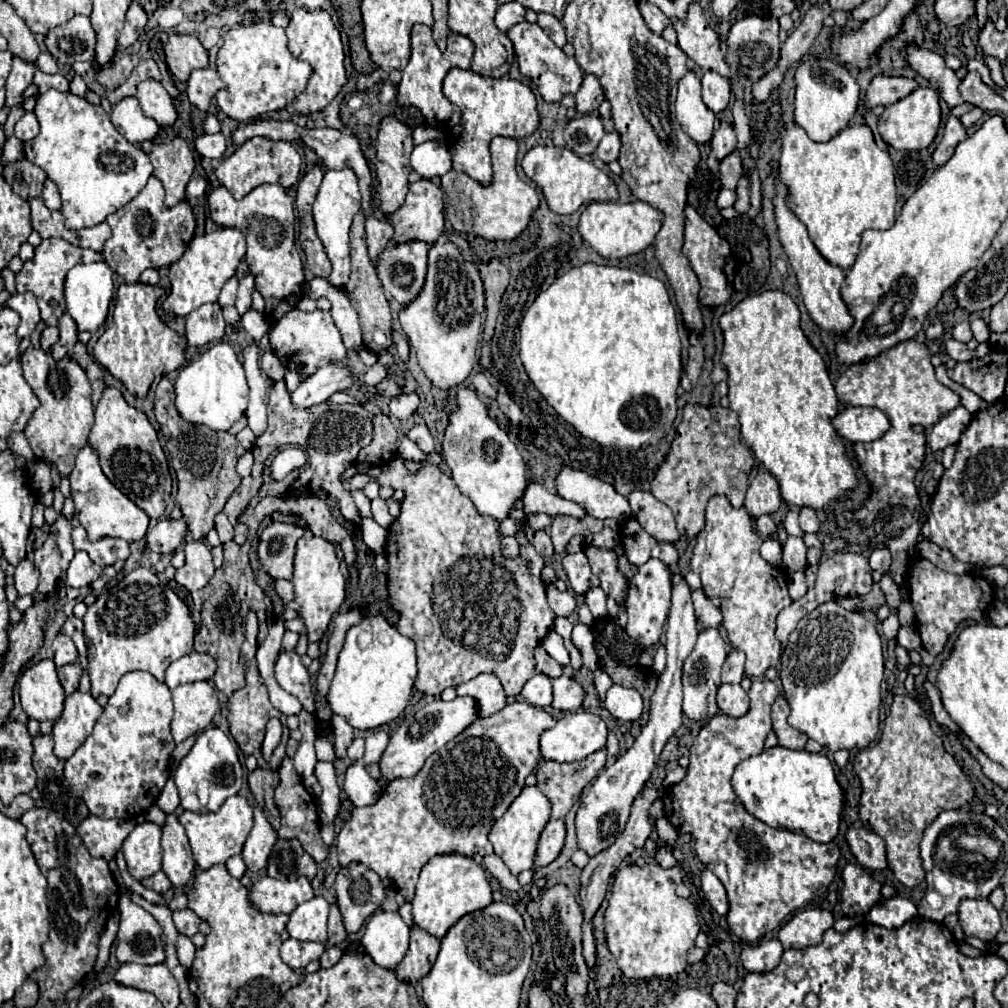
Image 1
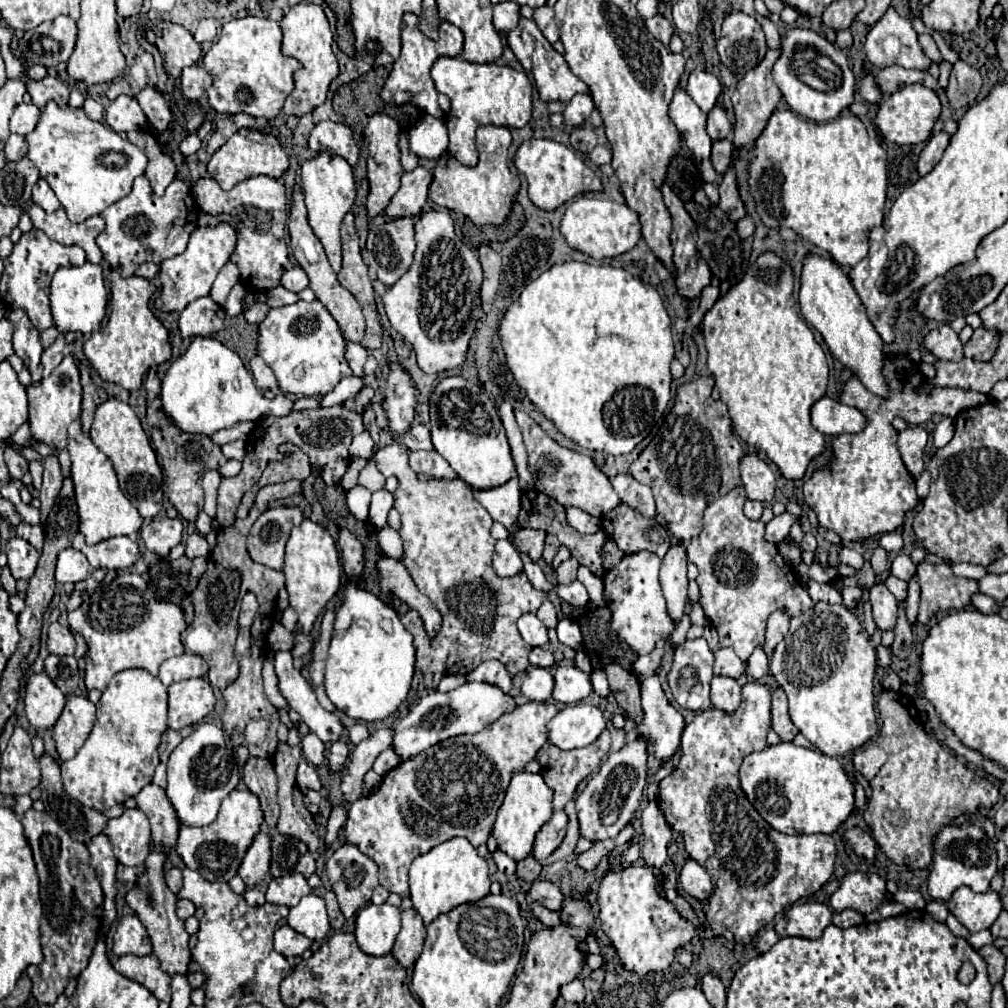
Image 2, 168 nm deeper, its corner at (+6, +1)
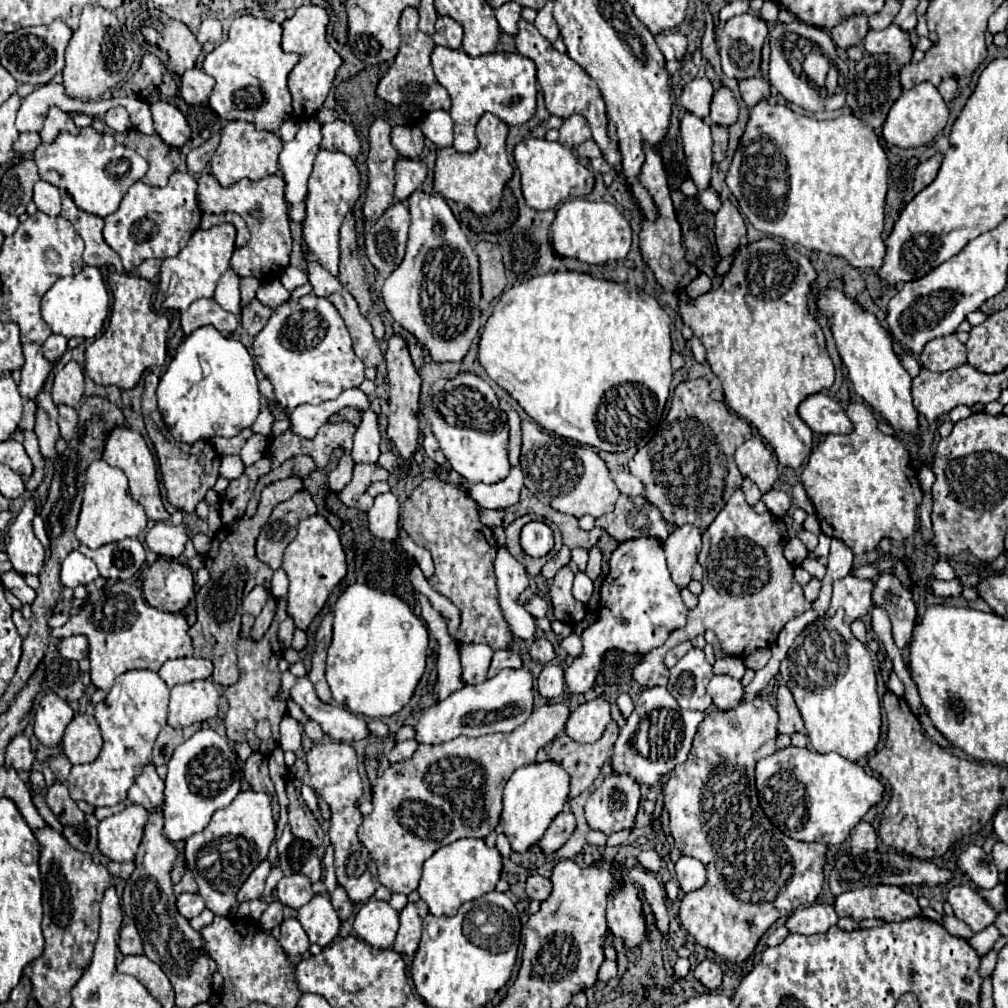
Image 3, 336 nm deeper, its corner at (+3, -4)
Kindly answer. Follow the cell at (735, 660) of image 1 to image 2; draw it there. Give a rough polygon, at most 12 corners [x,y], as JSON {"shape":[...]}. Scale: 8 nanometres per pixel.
{"shape":[[731,647],[715,651],[715,675],[737,679],[745,665]]}

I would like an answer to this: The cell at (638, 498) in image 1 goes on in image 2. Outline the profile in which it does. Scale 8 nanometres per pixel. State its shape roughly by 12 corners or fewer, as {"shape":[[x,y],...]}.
{"shape":[[631,475],[613,487],[623,503],[647,519],[659,519],[653,493]]}

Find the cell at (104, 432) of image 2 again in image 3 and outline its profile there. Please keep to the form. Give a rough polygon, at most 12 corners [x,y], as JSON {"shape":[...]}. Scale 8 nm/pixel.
{"shape":[[132,428],[106,438],[104,460],[120,468],[130,494],[154,522],[170,520],[156,464]]}

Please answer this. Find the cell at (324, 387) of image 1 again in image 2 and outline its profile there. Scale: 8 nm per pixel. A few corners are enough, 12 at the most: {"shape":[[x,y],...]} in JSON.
{"shape":[[193,339],[171,363],[163,409],[187,433],[289,415],[239,355]]}

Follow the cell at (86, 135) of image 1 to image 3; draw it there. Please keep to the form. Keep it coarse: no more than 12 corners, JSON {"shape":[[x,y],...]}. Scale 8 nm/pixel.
{"shape":[[60,132],[34,150],[80,210],[118,210],[148,170],[112,134]]}

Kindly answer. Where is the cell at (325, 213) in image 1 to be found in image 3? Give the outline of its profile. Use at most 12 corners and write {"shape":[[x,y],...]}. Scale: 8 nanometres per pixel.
{"shape":[[320,150],[308,182],[304,248],[338,276],[338,230],[360,172]]}

